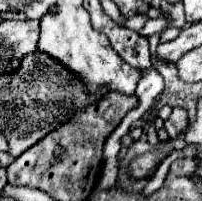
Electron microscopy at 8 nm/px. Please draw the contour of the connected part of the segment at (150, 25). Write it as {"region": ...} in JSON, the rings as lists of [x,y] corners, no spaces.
{"region":[[[158,17],[158,19],[148,19],[148,21],[146,21],[146,27],[140,29],[140,35],[142,35],[142,37],[150,37],[150,35],[154,35],[154,33],[162,33],[164,29],[166,29],[166,23],[164,23],[162,17]]]}

